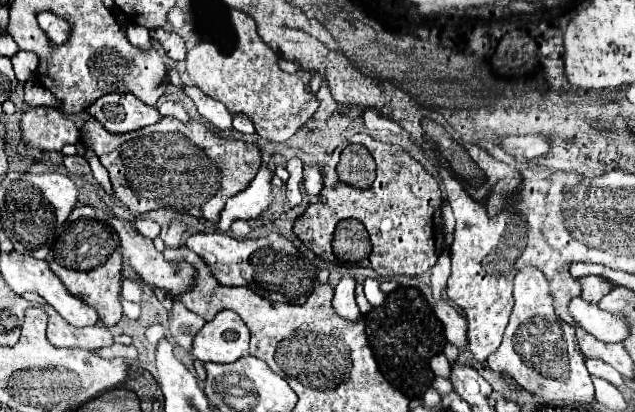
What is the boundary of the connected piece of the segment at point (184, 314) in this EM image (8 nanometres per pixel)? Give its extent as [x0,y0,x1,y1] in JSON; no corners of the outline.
[169,301,205,351]

